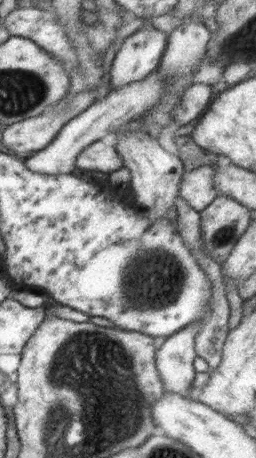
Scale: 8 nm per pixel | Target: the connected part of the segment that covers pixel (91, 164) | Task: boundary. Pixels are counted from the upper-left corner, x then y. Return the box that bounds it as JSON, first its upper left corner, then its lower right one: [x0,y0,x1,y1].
[76,140,124,172]

